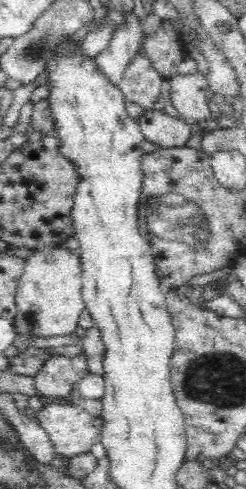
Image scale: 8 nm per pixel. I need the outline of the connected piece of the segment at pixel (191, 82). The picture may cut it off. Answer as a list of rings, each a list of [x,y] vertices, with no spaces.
[[[201,73],[178,75],[170,80],[170,100],[175,106],[178,118],[187,126],[198,128],[199,122],[212,124],[212,112],[207,102],[207,77]]]

